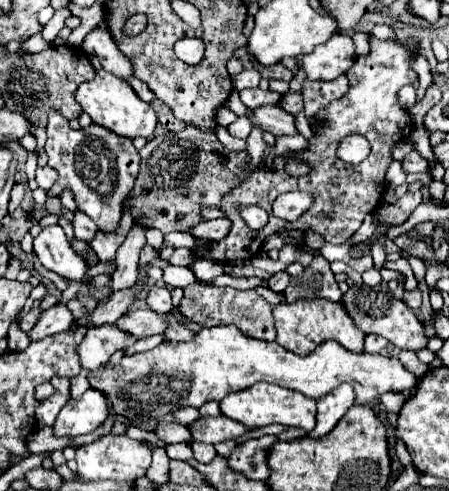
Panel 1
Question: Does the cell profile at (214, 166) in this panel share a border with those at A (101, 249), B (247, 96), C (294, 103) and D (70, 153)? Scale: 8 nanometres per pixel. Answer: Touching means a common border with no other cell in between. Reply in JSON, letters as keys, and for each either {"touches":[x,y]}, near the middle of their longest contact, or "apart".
{"A":{"touches":[130,214]},"B":"apart","C":"apart","D":{"touches":[134,180]}}

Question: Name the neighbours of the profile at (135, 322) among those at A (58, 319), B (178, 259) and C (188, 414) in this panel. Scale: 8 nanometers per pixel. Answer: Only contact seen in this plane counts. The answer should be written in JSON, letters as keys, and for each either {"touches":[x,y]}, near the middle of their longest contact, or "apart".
{"A":"apart","B":"apart","C":"apart"}

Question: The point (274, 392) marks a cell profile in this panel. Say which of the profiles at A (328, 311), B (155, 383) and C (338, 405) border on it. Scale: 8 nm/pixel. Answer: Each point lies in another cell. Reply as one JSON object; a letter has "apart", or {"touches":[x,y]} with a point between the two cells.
{"A":"apart","B":{"touches":[270,383]},"C":{"touches":[315,417]}}

